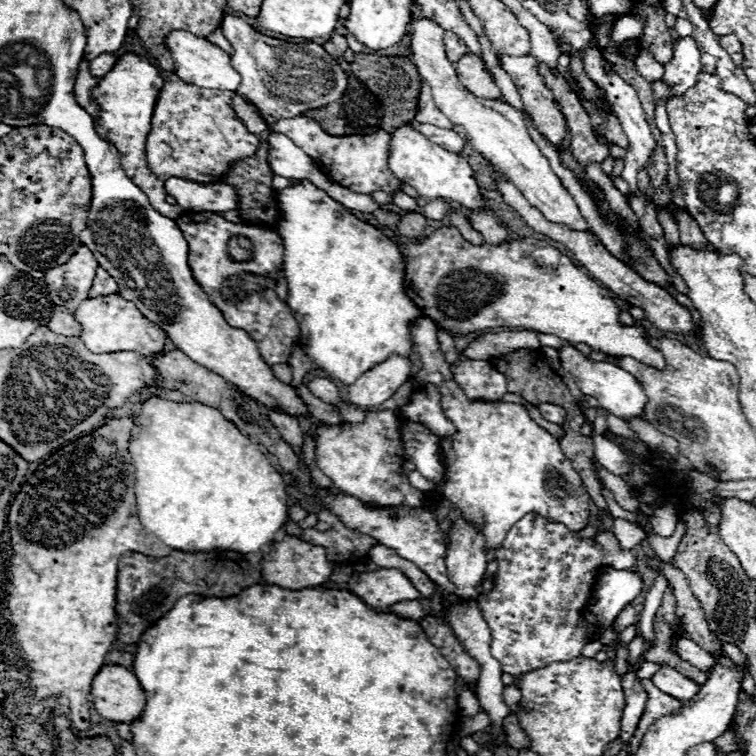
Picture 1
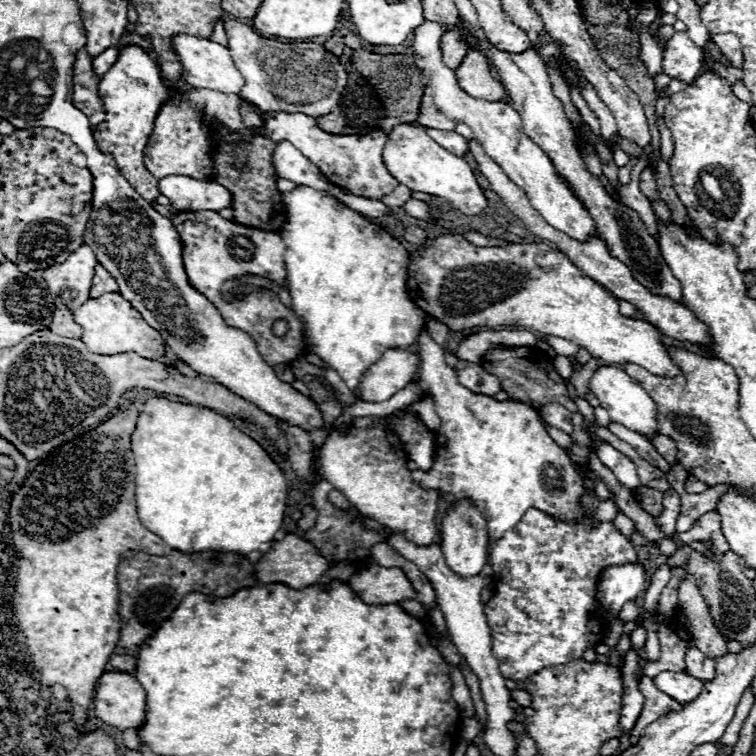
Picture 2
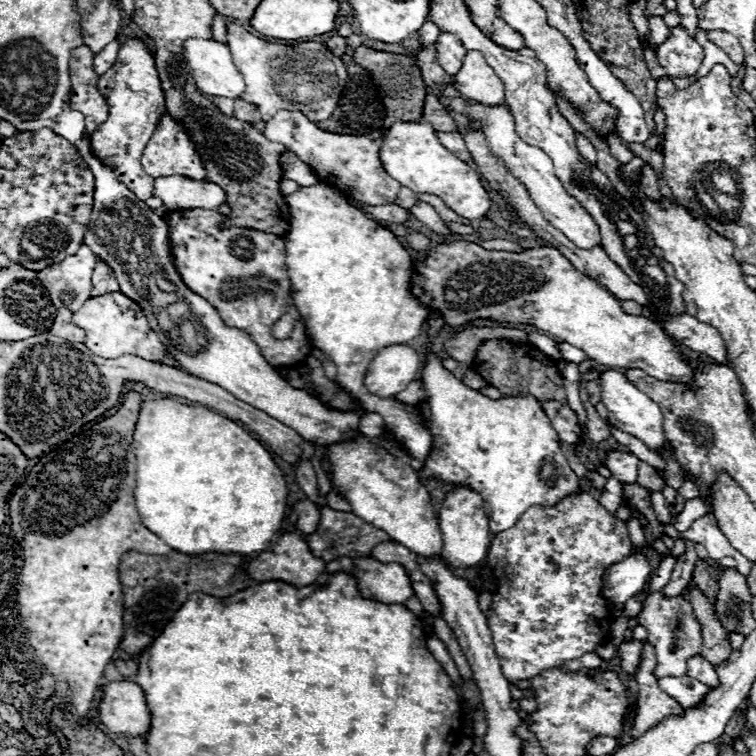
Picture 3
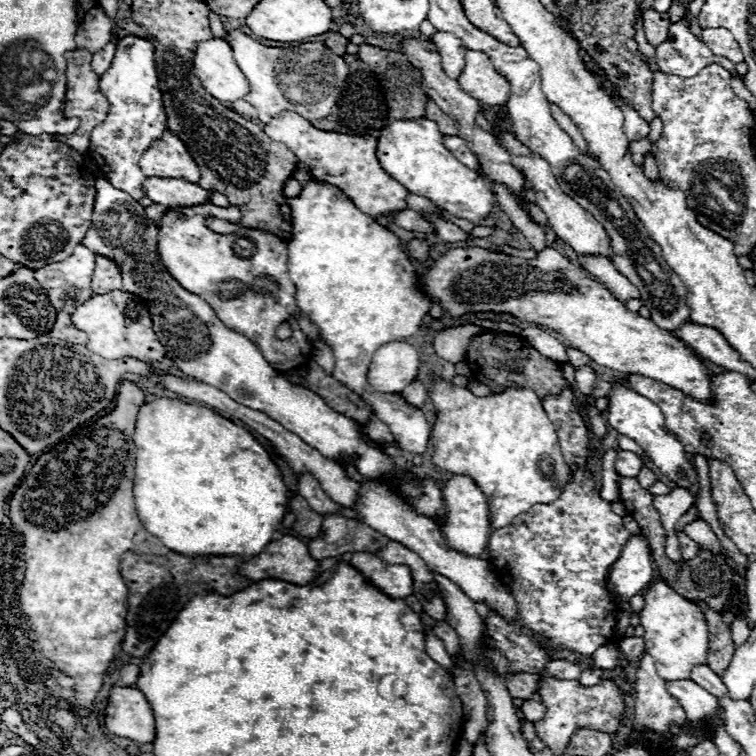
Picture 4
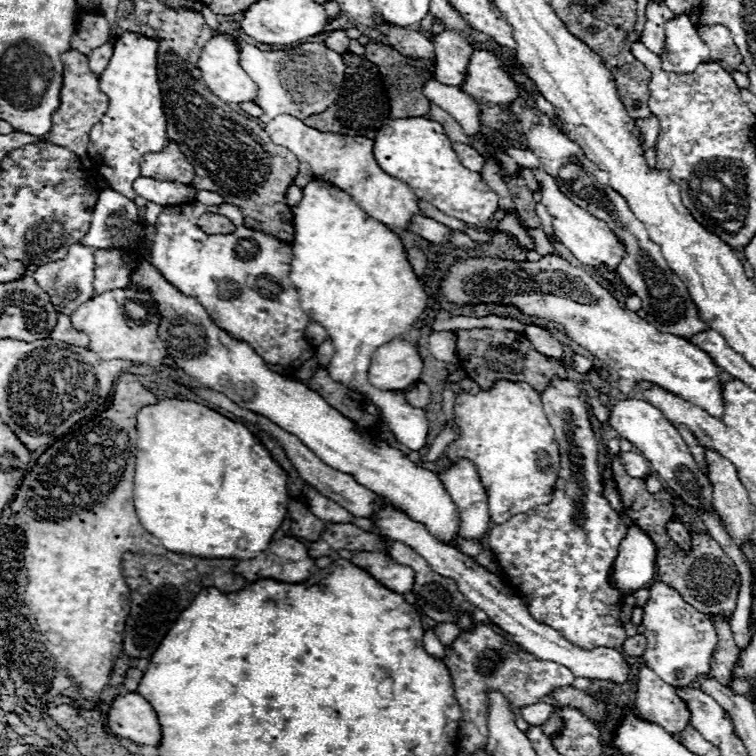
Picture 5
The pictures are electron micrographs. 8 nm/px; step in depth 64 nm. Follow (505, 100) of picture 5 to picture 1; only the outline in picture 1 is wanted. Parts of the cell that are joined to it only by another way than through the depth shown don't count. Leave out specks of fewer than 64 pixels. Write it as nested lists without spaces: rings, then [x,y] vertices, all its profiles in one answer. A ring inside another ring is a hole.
[[[464,54],[460,62],[456,62],[456,74],[460,82],[478,98],[500,98],[500,88],[492,80],[492,76],[486,72],[484,62],[476,54]]]

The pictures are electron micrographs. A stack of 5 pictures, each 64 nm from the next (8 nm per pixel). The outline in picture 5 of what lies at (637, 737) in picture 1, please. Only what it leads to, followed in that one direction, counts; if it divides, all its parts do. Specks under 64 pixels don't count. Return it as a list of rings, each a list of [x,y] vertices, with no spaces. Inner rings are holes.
[[[646,666],[640,670],[636,686],[634,708],[642,718],[660,724],[670,734],[678,734],[688,726],[690,710],[686,702],[678,698],[674,686],[662,682]]]

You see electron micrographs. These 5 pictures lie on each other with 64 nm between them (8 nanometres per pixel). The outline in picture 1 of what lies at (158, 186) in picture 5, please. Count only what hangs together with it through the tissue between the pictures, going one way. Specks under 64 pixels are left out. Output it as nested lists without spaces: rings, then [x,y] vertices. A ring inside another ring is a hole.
[[[188,178],[164,180],[164,190],[186,212],[226,212],[238,208],[234,187],[222,184],[202,184]]]

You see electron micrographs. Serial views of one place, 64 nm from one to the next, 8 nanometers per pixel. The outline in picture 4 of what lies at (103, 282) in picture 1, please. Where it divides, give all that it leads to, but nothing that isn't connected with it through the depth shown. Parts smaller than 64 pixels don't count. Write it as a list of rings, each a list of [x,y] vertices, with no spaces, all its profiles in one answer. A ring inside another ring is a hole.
[[[96,254],[92,290],[94,290],[94,294],[106,294],[112,290],[122,290],[122,270],[114,260]]]

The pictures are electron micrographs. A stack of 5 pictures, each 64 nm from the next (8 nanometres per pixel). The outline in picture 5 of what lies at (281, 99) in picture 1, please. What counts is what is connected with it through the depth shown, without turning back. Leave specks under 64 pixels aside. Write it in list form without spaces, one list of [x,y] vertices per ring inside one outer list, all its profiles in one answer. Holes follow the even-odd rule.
[[[238,42],[240,46],[240,62],[242,68],[254,78],[258,84],[258,96],[254,104],[264,110],[262,122],[270,122],[280,114],[290,114],[298,120],[306,120],[308,116],[324,112],[330,106],[342,88],[344,82],[344,62],[342,56],[324,44],[300,44],[292,50],[276,50],[276,52],[262,52],[252,44]]]

